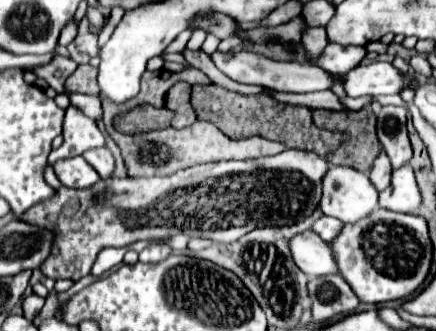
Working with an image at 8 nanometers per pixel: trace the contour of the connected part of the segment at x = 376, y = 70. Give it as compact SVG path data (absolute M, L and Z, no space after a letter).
M370 62L360 64L344 76L346 96L378 96L378 94L398 94L400 88L410 86L408 76L400 74L390 62Z

